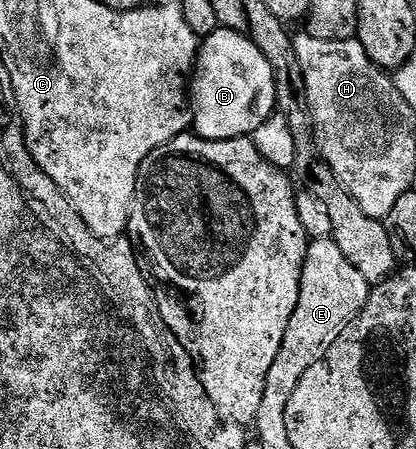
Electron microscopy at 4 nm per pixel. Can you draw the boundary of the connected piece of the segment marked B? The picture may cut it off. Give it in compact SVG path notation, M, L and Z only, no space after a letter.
M213 29L208 39L201 41L196 55L194 73L190 79L190 113L191 129L206 140L230 140L231 138L247 138L271 114L277 113L274 72L266 57L259 51L247 33L239 30Z

